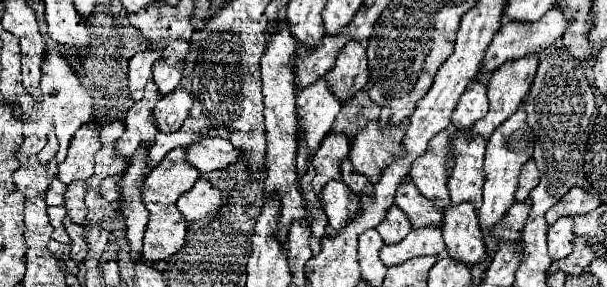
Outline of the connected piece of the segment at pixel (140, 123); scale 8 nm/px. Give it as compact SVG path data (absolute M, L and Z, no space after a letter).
M149 82L147 88L145 88L143 100L135 102L133 108L123 118L125 132L123 132L123 136L115 144L117 156L129 160L135 154L137 148L151 146L155 142L157 126L155 126L155 122L151 118L151 110L153 110L153 106L155 106L155 102L159 98L161 96L159 96L157 86L153 82Z

